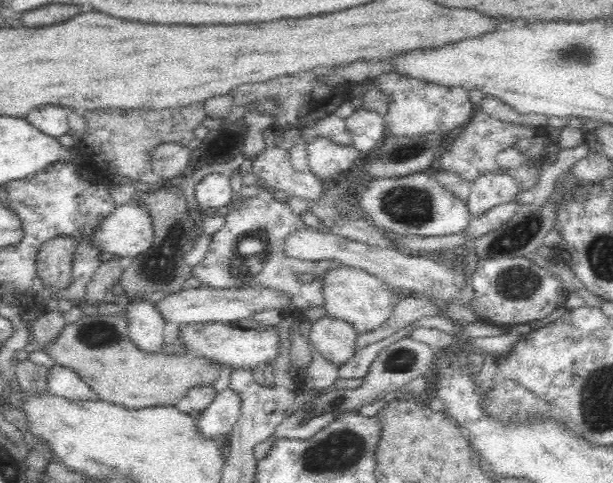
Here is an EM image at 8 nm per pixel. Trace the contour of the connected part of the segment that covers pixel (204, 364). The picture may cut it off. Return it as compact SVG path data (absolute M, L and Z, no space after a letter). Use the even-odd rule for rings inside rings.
M81 315L79 321L69 323L61 331L57 343L43 351L57 365L77 371L77 375L91 387L95 395L101 397L101 401L127 409L165 407L187 397L191 389L207 385L213 375L213 365L207 357L193 357L167 349L139 349L139 345L135 345L135 341L129 337L127 321L123 315Z

